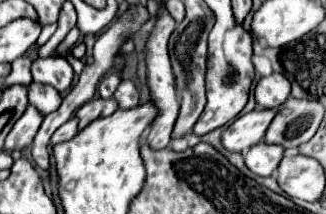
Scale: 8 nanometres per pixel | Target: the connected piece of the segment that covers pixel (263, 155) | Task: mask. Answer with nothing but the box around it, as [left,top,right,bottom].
[245,141,283,177]

